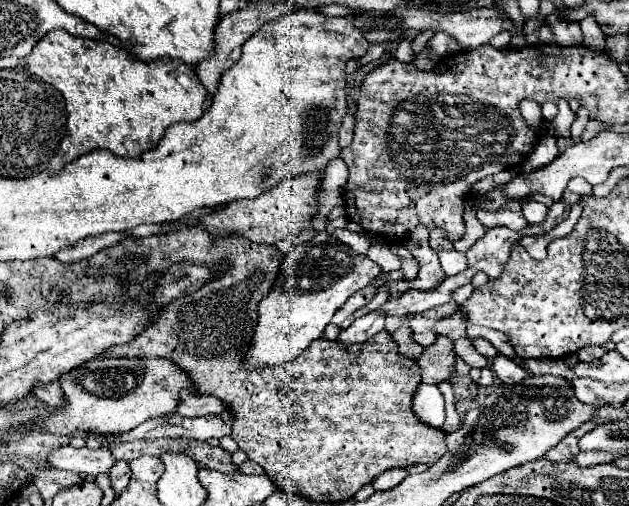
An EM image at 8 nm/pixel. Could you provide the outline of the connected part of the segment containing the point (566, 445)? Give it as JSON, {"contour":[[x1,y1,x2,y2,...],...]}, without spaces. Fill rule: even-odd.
{"contour":[[589,420,587,424,581,424,577,430,567,434,555,448,551,448,547,452,547,458,551,462,569,462,569,460,573,460,579,454,579,440,581,440,581,436,585,436,593,428,597,428,597,424,593,420]]}

